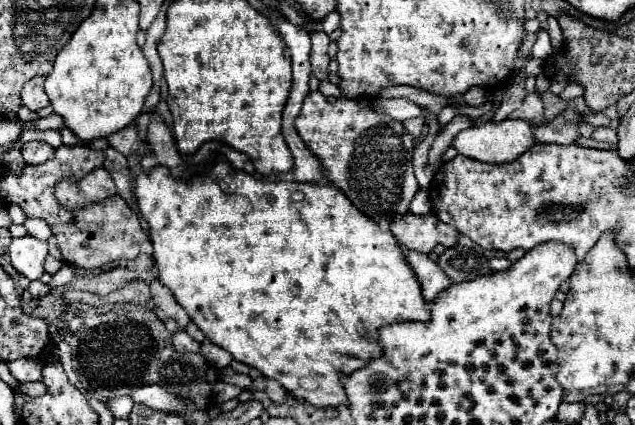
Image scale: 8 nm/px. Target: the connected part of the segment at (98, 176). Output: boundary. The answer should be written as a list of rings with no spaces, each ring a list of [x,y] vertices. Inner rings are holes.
[[[95,169],[87,177],[83,177],[77,183],[61,181],[55,187],[55,195],[61,205],[67,205],[67,209],[85,207],[95,201],[103,201],[107,197],[115,195],[115,183],[107,169]]]

